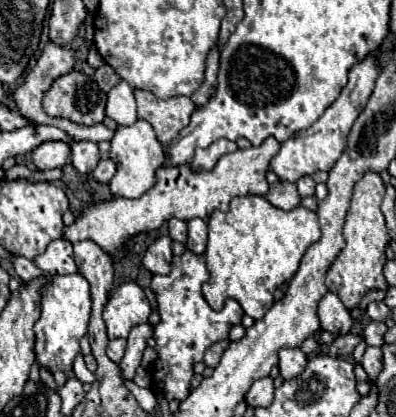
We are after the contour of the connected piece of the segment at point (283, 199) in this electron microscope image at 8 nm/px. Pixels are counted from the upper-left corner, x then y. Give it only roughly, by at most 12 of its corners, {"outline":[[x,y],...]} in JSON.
{"outline":[[274,184],[266,200],[280,210],[300,206],[296,184]]}

